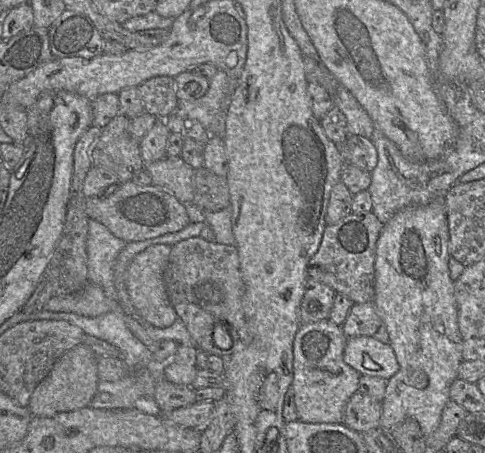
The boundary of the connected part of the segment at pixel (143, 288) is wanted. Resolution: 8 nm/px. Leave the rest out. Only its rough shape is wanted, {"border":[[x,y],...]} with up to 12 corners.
{"border":[[172,246],[147,247],[132,259],[126,287],[147,322],[178,318],[164,282]]}

